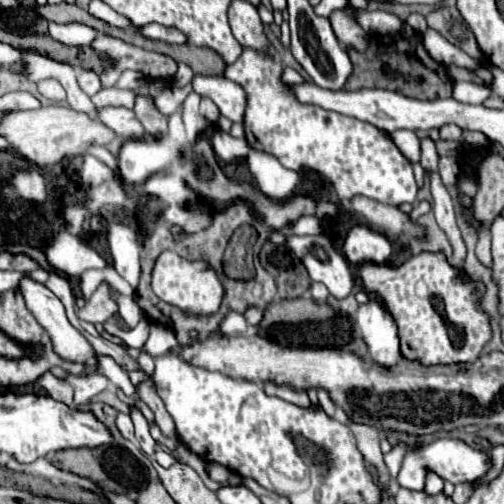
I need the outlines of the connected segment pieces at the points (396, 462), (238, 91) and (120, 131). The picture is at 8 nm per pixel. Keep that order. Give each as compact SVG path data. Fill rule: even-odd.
M392 447L392 451L384 455L384 463L386 463L388 473L392 475L392 479L398 475L398 469L402 467L402 457L404 457L404 455L406 455L404 447Z
M194 75L192 77L192 89L198 95L210 97L220 113L228 117L234 123L242 123L244 107L246 107L246 93L242 87L232 83L226 77L206 77L206 75Z
M112 105L110 107L100 107L98 109L98 119L104 125L108 125L110 129L114 129L118 137L126 137L126 139L148 137L148 133L144 131L144 127L140 125L140 121L132 113L132 109L112 107Z

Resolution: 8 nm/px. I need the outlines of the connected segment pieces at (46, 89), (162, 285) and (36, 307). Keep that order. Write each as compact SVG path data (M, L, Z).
M50 79L40 81L38 91L50 101L64 101L66 99L66 91L62 89L62 85L58 81L50 81Z
M164 251L156 259L156 265L152 269L152 291L164 303L174 305L182 313L194 315L194 317L214 315L220 309L220 303L224 297L224 285L208 261L202 261L202 259L200 261L188 261L188 259L176 255L172 251Z
M24 275L20 279L20 291L24 295L24 301L26 301L26 307L34 313L34 317L38 319L38 323L48 331L50 339L52 339L52 345L54 345L54 351L64 357L64 359L70 359L70 361L80 361L80 363L86 363L86 365L94 365L96 359L94 359L94 349L92 345L84 339L84 335L74 329L66 317L66 309L62 305L62 301L44 285L44 283L38 283L34 279L30 279L28 275Z

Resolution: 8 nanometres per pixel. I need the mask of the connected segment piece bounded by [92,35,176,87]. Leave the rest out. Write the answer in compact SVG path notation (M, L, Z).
M98 35L98 39L92 43L92 47L98 53L102 53L106 59L116 61L116 65L112 69L106 69L100 75L104 87L114 87L124 69L140 71L148 79L158 79L158 77L170 79L176 71L174 59L160 55L160 53L154 53L154 51L146 51L142 47L130 45L122 39L110 37L110 35Z

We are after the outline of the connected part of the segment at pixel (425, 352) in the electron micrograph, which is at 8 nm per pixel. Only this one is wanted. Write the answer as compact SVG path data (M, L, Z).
M422 251L412 255L402 265L362 263L360 277L368 291L382 297L400 333L400 349L406 359L416 359L424 365L472 363L482 347L492 339L490 315L480 307L484 283L468 277L468 281L450 269L442 251Z

